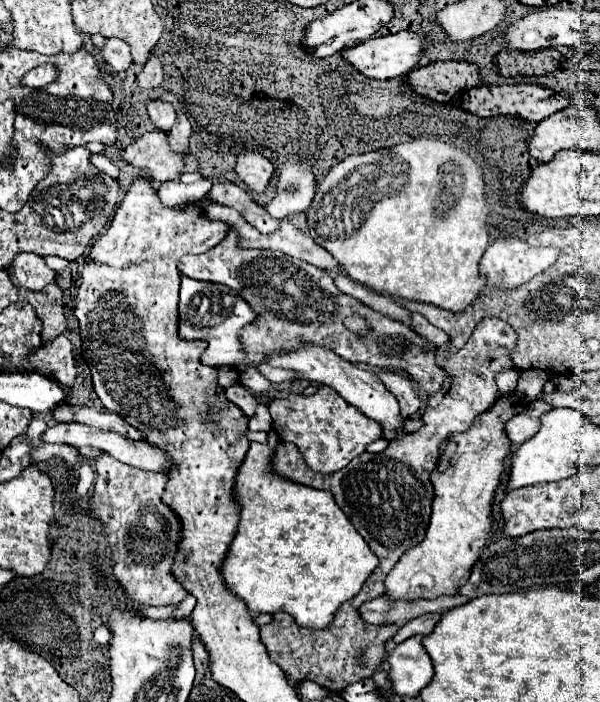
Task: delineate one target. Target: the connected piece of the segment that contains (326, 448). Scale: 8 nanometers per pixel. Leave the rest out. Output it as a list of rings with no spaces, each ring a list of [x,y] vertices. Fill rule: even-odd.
[[[319,387],[311,397],[291,395],[287,399],[275,399],[269,405],[273,417],[273,429],[281,441],[289,441],[299,447],[305,463],[317,473],[333,473],[343,469],[353,457],[361,455],[365,447],[381,437],[379,425],[357,413],[353,405],[347,405],[333,389]]]

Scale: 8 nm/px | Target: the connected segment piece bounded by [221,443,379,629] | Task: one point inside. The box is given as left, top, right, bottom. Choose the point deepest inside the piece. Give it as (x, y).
(294, 550)

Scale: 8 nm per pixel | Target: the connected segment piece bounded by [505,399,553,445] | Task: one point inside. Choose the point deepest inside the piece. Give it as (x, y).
(526, 423)

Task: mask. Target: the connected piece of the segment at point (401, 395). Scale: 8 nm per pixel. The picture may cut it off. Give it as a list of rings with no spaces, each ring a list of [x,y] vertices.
[[[381,371],[379,373],[383,383],[391,389],[391,393],[397,397],[399,405],[403,407],[403,419],[409,419],[415,415],[421,407],[421,401],[415,395],[415,383],[407,375],[397,375],[391,371]]]

